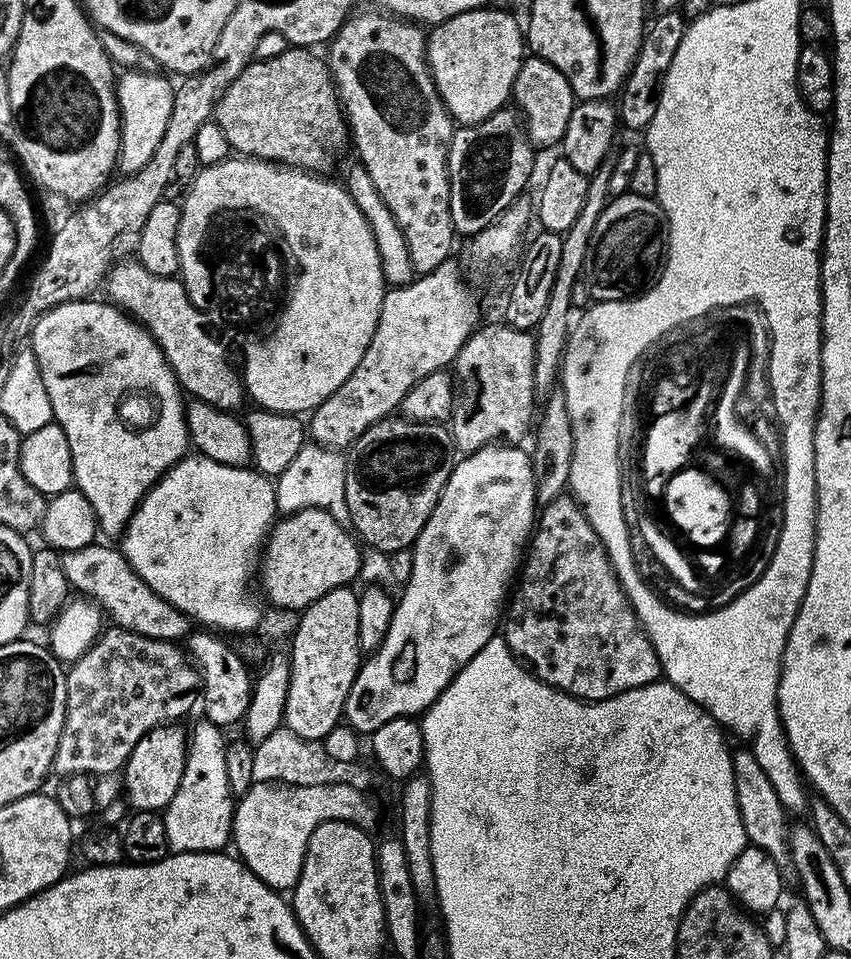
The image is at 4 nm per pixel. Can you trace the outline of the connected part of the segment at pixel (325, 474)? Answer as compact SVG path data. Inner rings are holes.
M306 442L290 466L275 479L277 511L288 515L302 509L322 509L331 514L340 526L351 529L350 512L346 505L345 462L345 455L337 449Z

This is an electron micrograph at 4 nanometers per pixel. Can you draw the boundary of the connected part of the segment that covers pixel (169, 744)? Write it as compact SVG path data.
M179 723L163 724L154 730L150 730L142 738L138 738L138 746L130 754L130 758L123 766L124 794L129 809L137 812L160 812L167 808L168 804L178 794L178 782L182 782L182 770L186 770L186 754L188 753L188 741L185 729L180 729Z

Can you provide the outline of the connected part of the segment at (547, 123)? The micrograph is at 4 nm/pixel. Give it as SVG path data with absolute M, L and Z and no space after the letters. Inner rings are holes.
M540 54L525 55L520 63L518 78L514 78L511 99L514 104L516 100L515 107L522 117L524 131L536 150L552 148L555 144L557 147L563 141L570 114L574 114L574 106L578 103L570 82L566 82L566 74L562 74L556 64Z

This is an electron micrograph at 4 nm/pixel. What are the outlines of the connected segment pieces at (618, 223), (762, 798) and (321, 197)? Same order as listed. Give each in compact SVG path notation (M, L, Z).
M629 191L623 196L611 197L598 218L594 237L596 265L592 273L591 268L587 273L591 299L596 302L623 300L629 294L639 293L649 282L659 280L668 260L669 242L668 219L659 200Z
M750 750L732 752L732 769L734 770L734 794L738 798L738 814L742 818L742 826L748 835L748 844L760 847L776 862L784 866L789 863L788 833L790 831L789 813L785 812L782 802L778 802L778 793L770 778L766 778L766 770L758 766L758 758Z
M229 158L221 164L209 164L199 170L201 172L193 178L180 204L178 279L184 283L190 302L202 310L207 309L214 289L210 273L204 272L204 264L200 264L200 249L209 213L227 209L228 204L252 204L252 208L260 208L260 212L268 212L268 216L275 217L280 228L288 232L288 240L292 240L292 248L296 248L300 264L304 264L304 276L300 276L296 300L292 300L292 308L288 308L288 316L284 316L284 324L280 324L276 336L272 336L268 344L242 348L244 391L253 400L253 405L271 412L311 414L322 401L330 398L330 394L334 394L334 390L338 390L338 386L342 386L342 382L346 382L346 378L350 378L350 374L354 374L354 366L362 362L362 354L366 354L366 346L370 346L370 338L374 338L386 291L374 234L345 185L328 180L332 178L325 178L303 168L289 168L287 164L273 164L271 160L251 158Z

